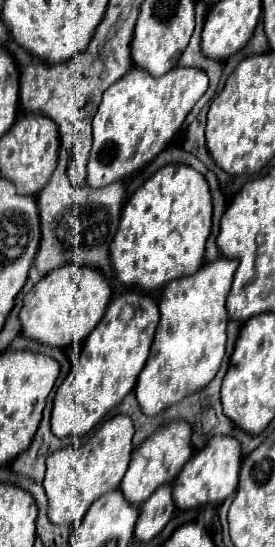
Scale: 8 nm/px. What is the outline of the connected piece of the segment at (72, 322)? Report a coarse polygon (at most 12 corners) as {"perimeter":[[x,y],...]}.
{"perimeter":[[93,268],[49,272],[23,300],[23,336],[66,349],[103,318]]}

